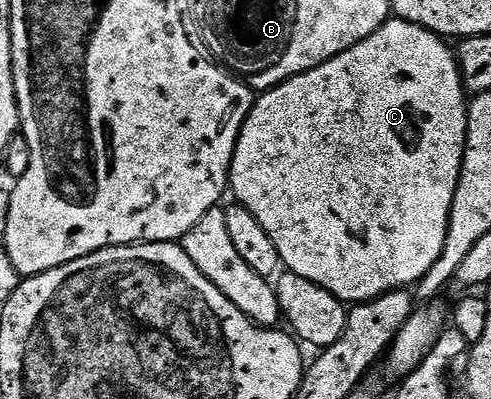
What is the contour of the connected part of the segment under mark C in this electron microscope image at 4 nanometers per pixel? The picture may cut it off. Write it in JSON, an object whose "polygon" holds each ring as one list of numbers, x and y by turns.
{"polygon":[[388,18,372,35,365,37,365,41,345,49,345,53,337,53,337,57,287,79,284,83,275,83,272,91,265,92,260,99,258,96,252,102,251,112,245,117,231,162,230,194,235,194,238,203,249,209,257,221,261,221,261,229,265,229,273,245,277,245,282,266,290,274,300,275,321,285,336,295,344,305,368,303,390,291,418,284,419,280,427,276,429,269,433,269,433,261,441,257,441,249,445,249,453,197,457,193,467,148,469,106,469,95,463,86,459,61,450,45,444,36,421,25,413,25,404,19]]}

